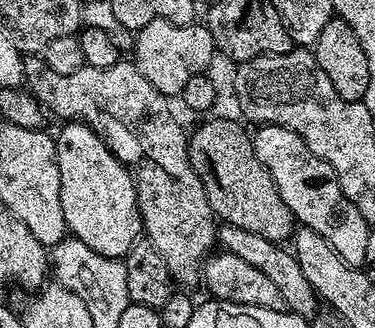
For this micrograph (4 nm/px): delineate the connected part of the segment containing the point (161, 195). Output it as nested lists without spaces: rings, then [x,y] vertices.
[[[27,53],[23,55],[23,77],[26,90],[34,95],[40,108],[60,115],[60,120],[63,121],[86,123],[129,168],[131,178],[135,181],[139,216],[143,219],[146,242],[157,249],[157,253],[161,253],[165,265],[171,270],[172,280],[180,288],[200,286],[205,260],[212,254],[217,243],[217,216],[209,205],[203,176],[191,164],[187,152],[188,132],[183,132],[182,125],[175,120],[175,115],[167,104],[170,103],[168,96],[153,89],[153,85],[145,81],[145,77],[131,61],[120,61],[117,65],[109,65],[109,69],[93,69],[85,65],[77,69],[77,73],[53,73],[42,54]]]

